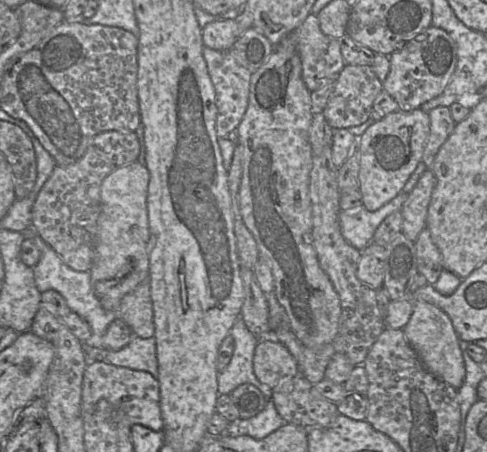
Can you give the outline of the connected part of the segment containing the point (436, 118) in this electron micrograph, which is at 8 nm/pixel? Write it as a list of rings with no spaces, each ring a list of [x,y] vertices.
[[[435,107],[428,113],[430,117],[430,134],[421,161],[427,166],[427,169],[431,169],[439,149],[449,138],[457,123],[451,116],[450,107]]]

